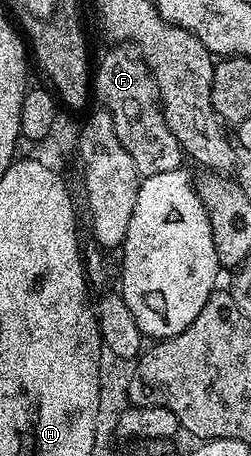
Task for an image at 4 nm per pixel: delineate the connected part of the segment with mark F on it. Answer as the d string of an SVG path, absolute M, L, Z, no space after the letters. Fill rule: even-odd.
M117 44L109 50L101 58L101 63L96 63L95 73L91 78L91 86L95 91L97 98L102 107L111 112L113 123L115 124L115 136L119 136L119 144L123 144L123 148L127 148L127 156L131 156L131 160L135 160L135 168L137 173L150 178L159 172L171 172L172 170L182 169L183 151L179 140L175 140L175 136L171 132L171 128L167 126L165 113L161 111L161 100L157 97L157 85L150 74L147 64L141 59L134 47L128 44Z

